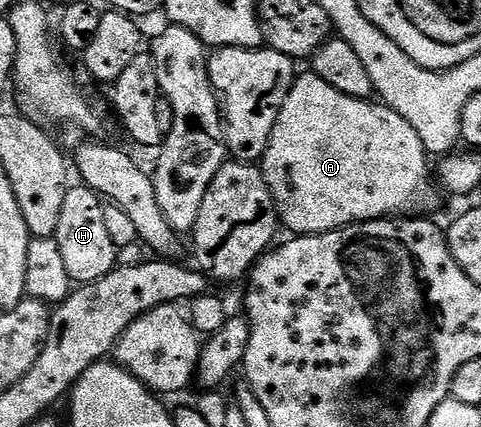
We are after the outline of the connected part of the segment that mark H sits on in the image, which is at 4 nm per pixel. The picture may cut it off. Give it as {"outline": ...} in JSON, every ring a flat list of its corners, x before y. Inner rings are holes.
{"outline":[[83,185,69,186,66,201,62,201,62,214,58,216,58,229,54,237,73,284,93,283,117,268,117,248,106,230,104,204,105,200]]}

